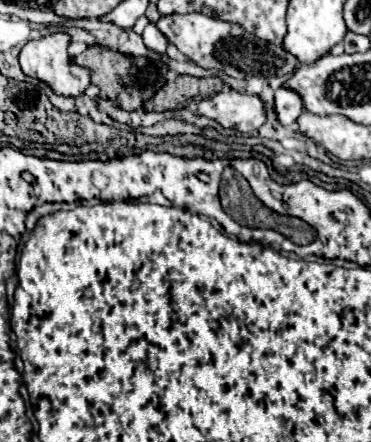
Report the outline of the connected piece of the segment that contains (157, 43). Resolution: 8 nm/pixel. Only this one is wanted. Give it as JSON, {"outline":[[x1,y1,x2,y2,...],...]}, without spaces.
{"outline":[[148,23,146,25,146,29,142,33,142,41,144,41,144,45,146,45,148,51,154,51,158,55,164,55,166,53,168,43,166,43,164,35,160,35,160,31,156,31,156,25,154,23]]}

